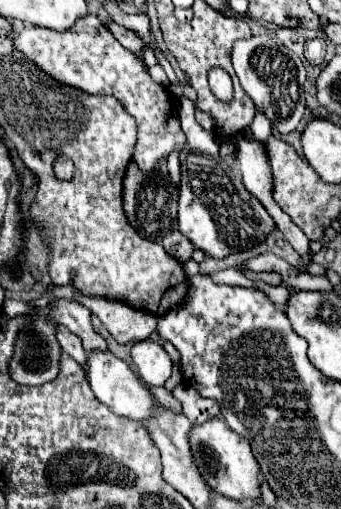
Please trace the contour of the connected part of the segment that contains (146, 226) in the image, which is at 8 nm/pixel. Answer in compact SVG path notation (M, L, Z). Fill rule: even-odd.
M134 160L128 164L126 168L126 176L124 176L124 212L128 222L146 238L152 238L160 244L166 244L166 250L178 260L178 262L186 262L192 258L192 252L196 250L190 240L186 240L186 236L182 236L182 232L178 232L178 184L172 182L166 162L162 160L162 164L158 164L158 168L154 172L150 172L150 176L142 176L142 172L138 172L138 164L134 164Z

